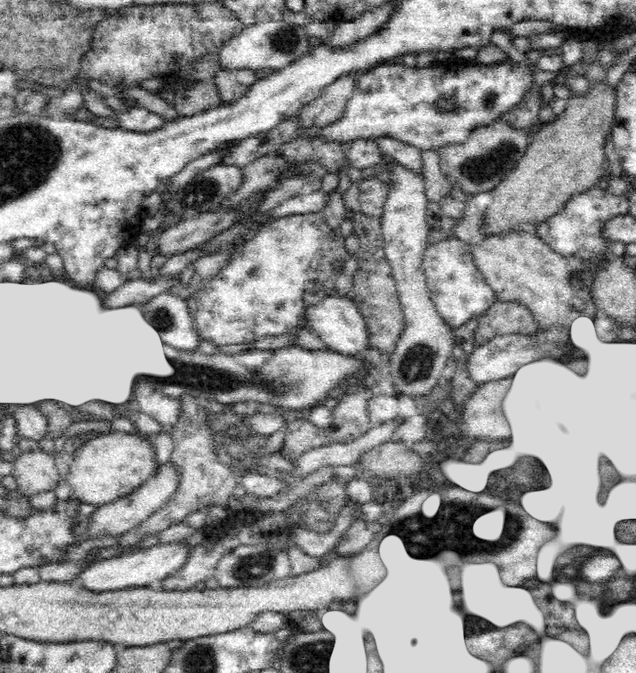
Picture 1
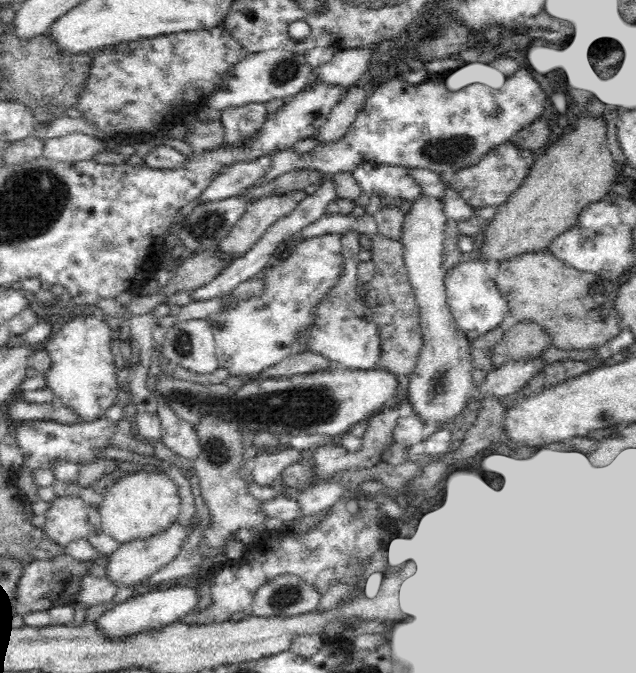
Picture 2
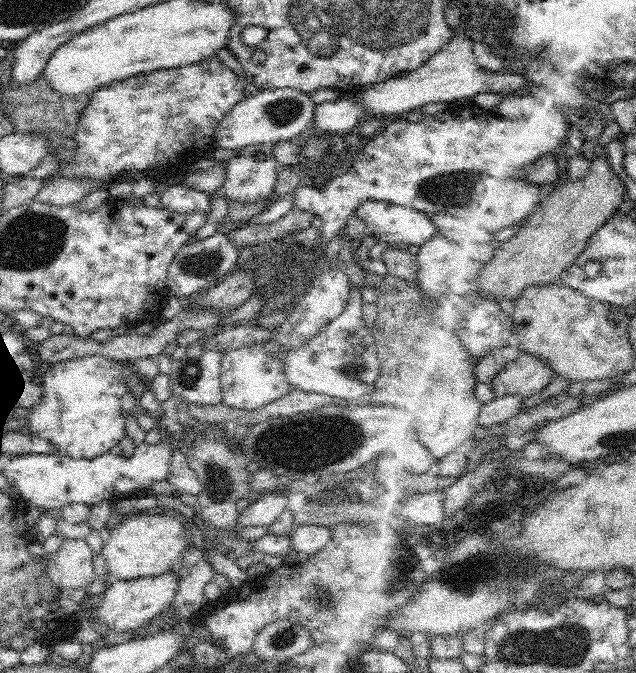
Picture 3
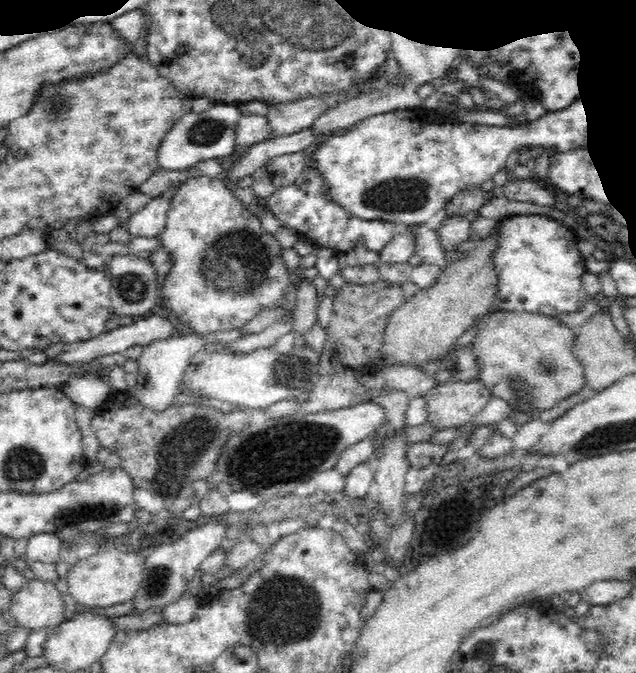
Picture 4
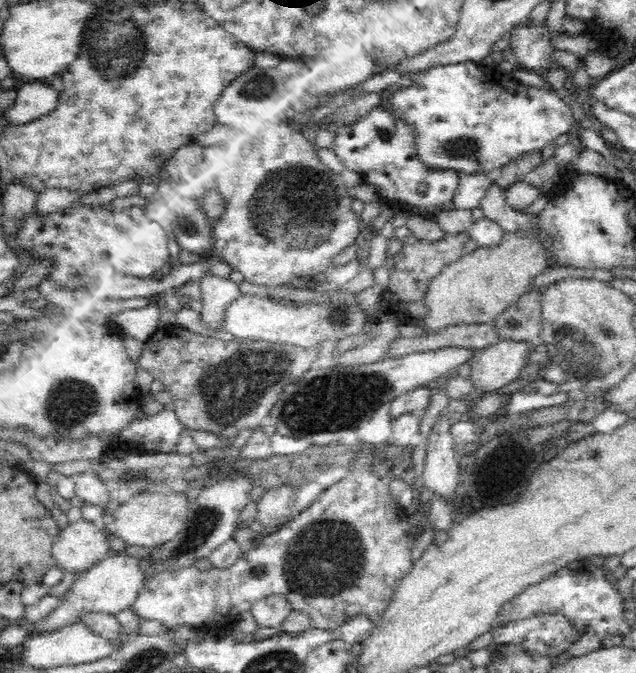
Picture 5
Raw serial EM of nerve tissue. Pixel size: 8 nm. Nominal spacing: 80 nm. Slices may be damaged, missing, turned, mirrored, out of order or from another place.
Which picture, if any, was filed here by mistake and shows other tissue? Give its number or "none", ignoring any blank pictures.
none

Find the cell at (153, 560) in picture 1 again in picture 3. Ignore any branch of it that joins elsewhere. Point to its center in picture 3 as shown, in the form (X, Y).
(122, 665)

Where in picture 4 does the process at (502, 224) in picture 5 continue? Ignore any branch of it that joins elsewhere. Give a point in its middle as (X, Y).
(430, 249)

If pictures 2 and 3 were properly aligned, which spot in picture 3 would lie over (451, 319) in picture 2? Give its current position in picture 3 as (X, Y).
(459, 342)

